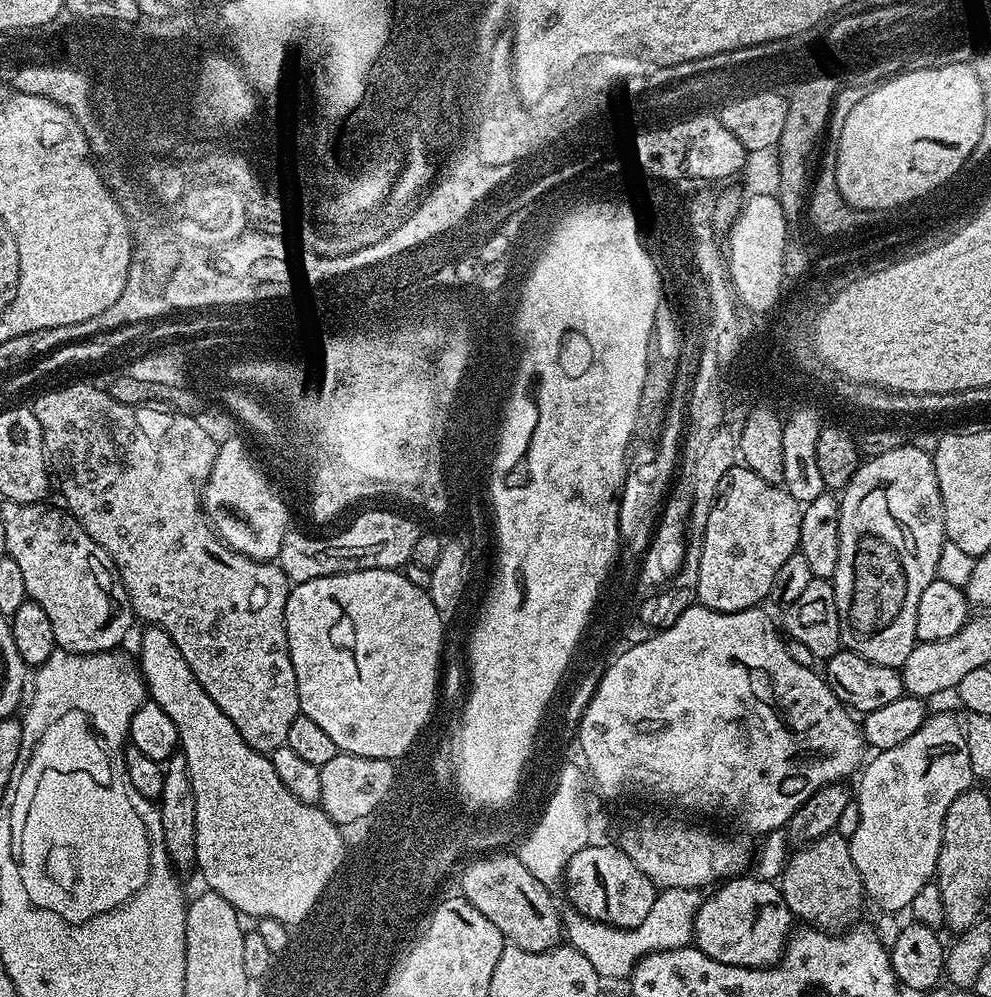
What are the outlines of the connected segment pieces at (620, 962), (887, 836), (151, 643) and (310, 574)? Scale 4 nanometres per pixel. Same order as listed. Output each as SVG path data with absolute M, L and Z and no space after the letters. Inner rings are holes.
M665 888L659 893L646 918L636 928L615 928L609 924L603 924L597 920L591 920L589 916L583 916L578 911L568 910L563 913L563 935L567 943L573 948L577 948L582 954L586 954L586 959L590 961L590 966L601 978L613 976L614 979L620 980L631 977L632 970L637 962L646 954L651 952L661 952L662 950L674 950L675 948L687 949L693 943L692 918L697 910L700 909L701 893L695 888Z
M936 712L931 713L927 719L924 720L923 725L919 727L910 738L906 738L905 742L900 743L898 746L891 747L888 751L882 751L875 753L865 763L865 766L859 773L860 780L858 786L856 785L856 801L859 806L859 822L854 830L854 834L849 837L850 854L854 861L854 866L857 867L859 876L863 880L863 886L865 893L872 897L874 896L875 902L884 910L888 912L898 912L902 908L907 909L911 907L912 902L918 890L922 886L928 884L935 875L937 858L941 850L941 838L942 830L944 829L944 822L946 816L946 810L950 808L950 803L954 802L954 799L966 791L973 785L975 776L973 770L970 767L970 754L966 748L966 740L964 736L964 727L960 718L956 718L954 715L948 712Z
M148 626L143 630L145 632L140 636L140 666L138 664L138 672L143 679L144 687L151 703L162 706L162 710L166 710L166 715L170 717L170 722L174 722L174 726L178 730L178 738L180 739L178 748L186 758L186 766L188 767L190 782L194 790L194 810L196 811L195 867L200 868L201 878L208 883L205 885L211 891L217 892L222 898L226 898L226 902L234 905L237 912L245 917L256 916L255 918L276 920L279 924L285 926L293 926L292 924L303 925L315 912L321 896L329 891L329 885L340 876L342 869L345 867L343 864L346 845L343 840L341 825L335 824L325 814L323 808L314 804L306 804L298 798L294 798L294 794L290 794L290 790L286 790L286 786L282 786L282 778L278 778L278 774L274 774L271 759L263 752L254 751L242 738L242 734L238 734L234 722L230 722L230 718L226 718L226 714L222 714L222 710L218 710L218 706L210 698L210 694L206 694L206 690L202 690L198 678L194 678L194 670L190 670L190 666L186 666L186 658L182 658L182 650L178 650L178 646L174 646L174 638L170 638L170 634L166 634L166 630L155 626Z
M376 508L373 512L362 513L345 532L340 532L329 540L289 530L286 538L282 538L278 563L292 584L358 570L375 568L400 570L411 561L414 545L421 535L422 528L419 528L410 517L399 516L396 512L383 512L382 509Z

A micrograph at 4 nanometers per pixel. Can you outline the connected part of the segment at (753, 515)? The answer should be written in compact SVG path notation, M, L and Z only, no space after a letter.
M745 466L731 468L722 478L714 510L706 522L695 599L718 612L763 605L772 595L778 570L799 549L801 511L801 504L781 485L766 482Z

